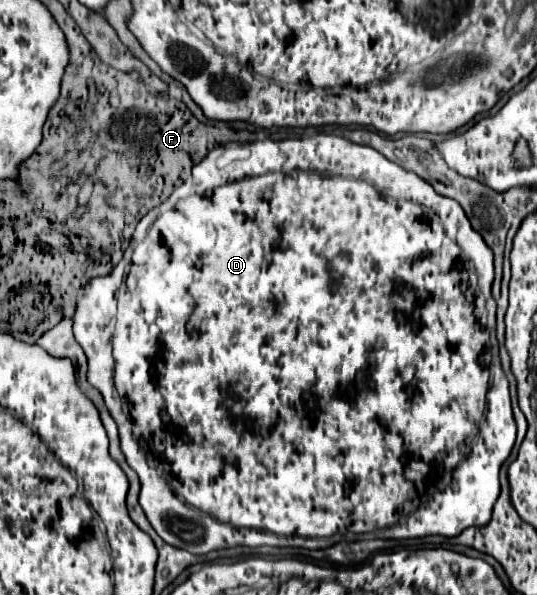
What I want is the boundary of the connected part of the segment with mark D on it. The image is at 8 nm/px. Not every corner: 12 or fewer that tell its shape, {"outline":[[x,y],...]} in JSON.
{"outline":[[347,136],[73,330],[167,544],[485,526],[493,252]]}

